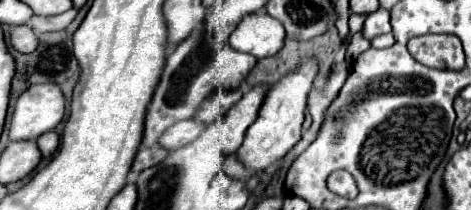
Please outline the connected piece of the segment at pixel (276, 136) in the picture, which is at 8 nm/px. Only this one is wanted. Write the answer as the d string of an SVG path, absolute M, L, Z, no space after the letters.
M305 60L295 72L291 72L287 78L271 86L269 96L265 98L257 120L253 122L253 126L249 126L245 140L237 150L237 158L247 170L253 170L257 174L269 170L279 160L283 160L283 156L301 140L301 124L305 118L305 104L307 104L305 100L313 86L315 74L317 74L317 62Z

